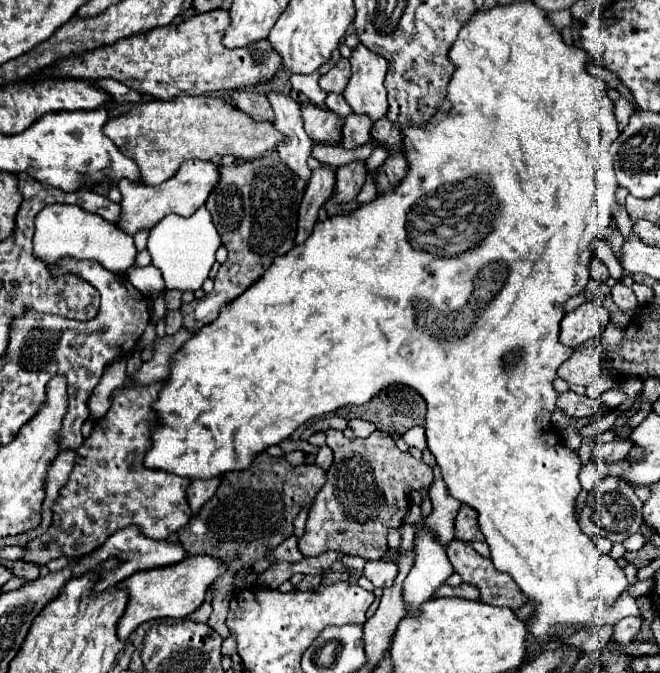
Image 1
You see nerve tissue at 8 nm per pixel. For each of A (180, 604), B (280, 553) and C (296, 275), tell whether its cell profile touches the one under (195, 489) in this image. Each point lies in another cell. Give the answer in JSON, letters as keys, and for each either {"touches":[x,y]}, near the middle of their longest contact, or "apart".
{"A":"apart","B":"apart","C":{"touches":[207,478]}}

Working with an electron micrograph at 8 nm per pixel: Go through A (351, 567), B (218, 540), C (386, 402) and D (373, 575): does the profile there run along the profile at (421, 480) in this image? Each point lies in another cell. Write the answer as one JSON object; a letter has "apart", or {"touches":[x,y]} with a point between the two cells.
{"A":{"touches":[354,554]},"B":{"touches":[319,490]},"C":{"touches":[386,432]},"D":{"touches":[374,559]}}

